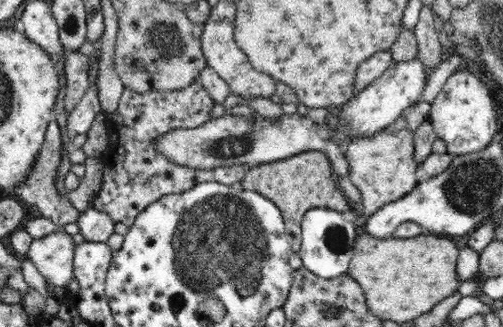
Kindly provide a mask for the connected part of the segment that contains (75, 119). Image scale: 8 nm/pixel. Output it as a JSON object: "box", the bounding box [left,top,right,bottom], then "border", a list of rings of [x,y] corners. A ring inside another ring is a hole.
{"box":[67,57,101,135],"border":[[[89,57],[89,87],[77,107],[69,113],[67,117],[67,129],[73,131],[73,135],[87,133],[91,129],[91,123],[97,113],[101,113],[101,103],[99,103],[99,85],[97,85],[97,71],[99,69],[99,59]]]}

